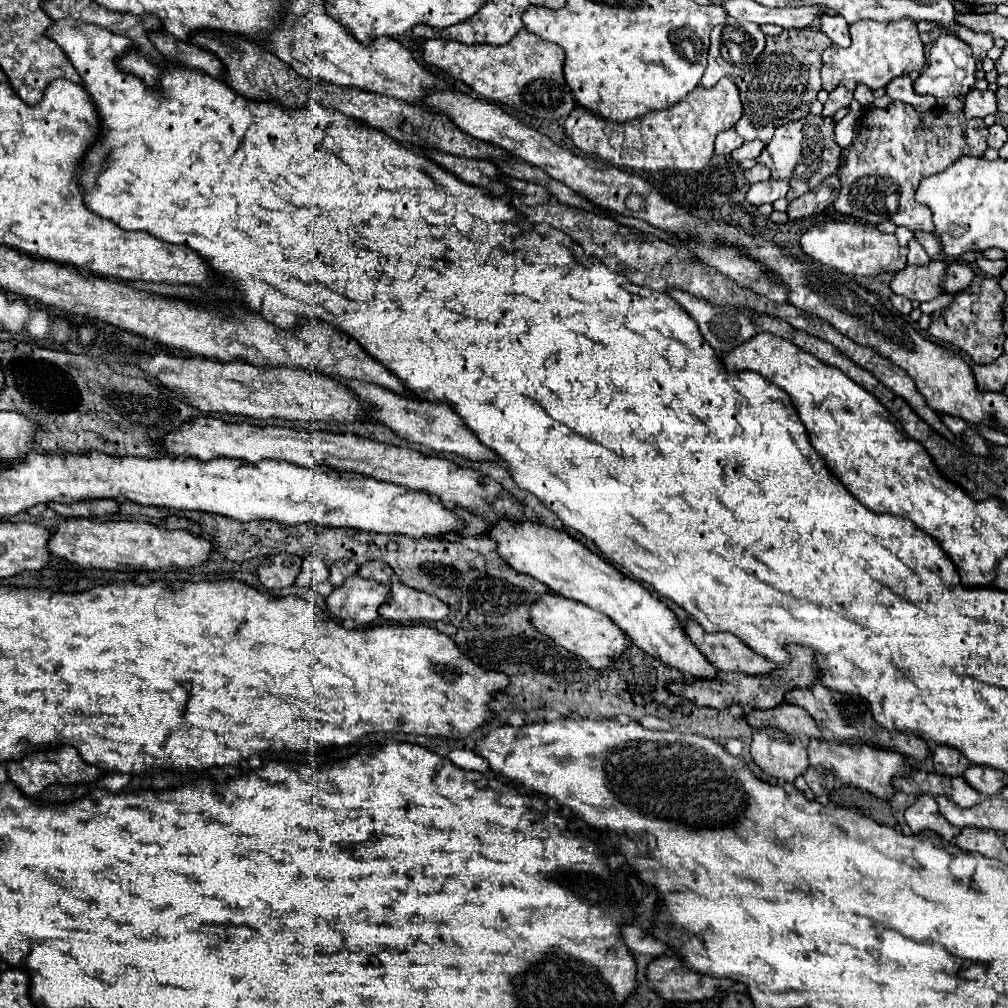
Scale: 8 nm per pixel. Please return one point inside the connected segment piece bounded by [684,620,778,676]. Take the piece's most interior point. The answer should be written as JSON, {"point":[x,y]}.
{"point":[724,650]}

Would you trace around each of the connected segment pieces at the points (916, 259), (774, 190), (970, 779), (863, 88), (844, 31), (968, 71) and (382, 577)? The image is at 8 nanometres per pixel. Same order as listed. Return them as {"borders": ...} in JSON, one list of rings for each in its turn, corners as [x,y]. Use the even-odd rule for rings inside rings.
{"borders":[[[[916,240],[908,242],[908,250],[910,250],[908,252],[908,264],[928,264],[930,262],[930,256]]],[[[768,180],[768,182],[752,184],[746,198],[750,204],[758,206],[764,202],[774,202],[774,200],[786,196],[786,192],[788,192],[788,184],[784,184],[784,180]]],[[[970,766],[964,772],[966,782],[978,790],[982,796],[992,796],[998,794],[1004,788],[1004,772],[988,766]]],[[[858,84],[854,91],[854,99],[863,107],[867,107],[874,101],[873,91],[864,84]]],[[[822,14],[820,16],[820,30],[836,44],[846,48],[850,44],[850,34],[848,34],[848,24],[844,18],[840,16],[830,16],[830,14]]],[[[944,34],[940,36],[928,54],[928,64],[926,70],[918,76],[914,82],[914,90],[918,94],[930,94],[934,98],[948,98],[948,96],[958,96],[958,94],[968,94],[974,88],[974,74],[976,74],[976,60],[972,58],[972,50],[968,44],[964,44],[960,38]]],[[[366,562],[366,564],[360,566],[358,576],[366,578],[366,580],[376,580],[376,582],[388,584],[388,582],[392,582],[394,570],[384,562]]]]}

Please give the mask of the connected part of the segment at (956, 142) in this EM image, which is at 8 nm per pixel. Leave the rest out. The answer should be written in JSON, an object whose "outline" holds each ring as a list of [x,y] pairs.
{"outline":[[[894,102],[888,108],[864,108],[860,116],[858,136],[846,148],[842,148],[844,162],[838,168],[840,180],[840,194],[834,202],[834,208],[846,216],[854,216],[858,220],[880,224],[892,220],[896,226],[906,226],[910,230],[924,230],[934,232],[932,212],[924,204],[914,200],[914,192],[924,176],[932,176],[944,171],[956,162],[958,156],[982,156],[988,148],[986,144],[988,128],[980,118],[968,120],[964,112],[948,112],[942,108],[934,108],[930,112],[916,112],[908,104]]]}

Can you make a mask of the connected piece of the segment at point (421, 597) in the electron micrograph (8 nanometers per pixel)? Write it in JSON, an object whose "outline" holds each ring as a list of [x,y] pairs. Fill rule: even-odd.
{"outline":[[[394,582],[388,600],[380,606],[380,616],[390,622],[410,624],[422,620],[444,620],[450,608],[426,592],[414,590],[402,582]]]}

